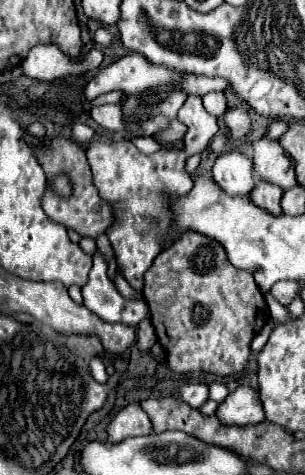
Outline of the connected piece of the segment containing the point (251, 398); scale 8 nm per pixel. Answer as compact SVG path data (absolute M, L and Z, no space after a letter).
M238 387L216 409L216 417L228 425L256 425L264 421L264 409L252 387Z

